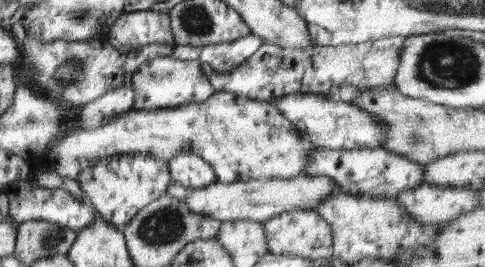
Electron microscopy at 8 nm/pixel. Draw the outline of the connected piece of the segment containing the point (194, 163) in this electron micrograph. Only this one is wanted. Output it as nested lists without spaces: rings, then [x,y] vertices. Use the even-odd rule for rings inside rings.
[[[179,154],[167,162],[172,181],[183,187],[199,189],[216,181],[213,168],[198,155]]]

